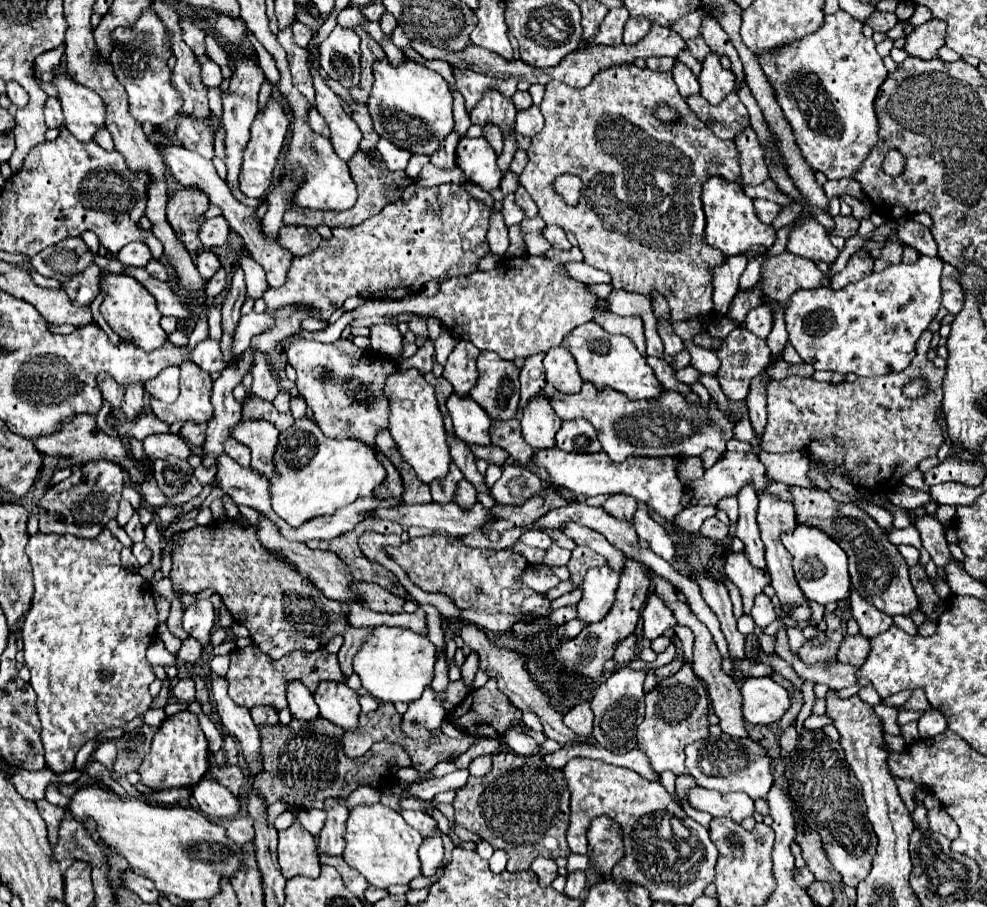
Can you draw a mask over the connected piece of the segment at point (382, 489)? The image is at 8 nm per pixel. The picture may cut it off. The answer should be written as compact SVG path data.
M377 452L377 458L379 462L383 464L383 468L387 470L387 480L381 482L381 486L377 486L374 490L374 495L381 499L387 499L391 497L402 498L403 483L397 468L389 462L389 458L383 454L383 452Z

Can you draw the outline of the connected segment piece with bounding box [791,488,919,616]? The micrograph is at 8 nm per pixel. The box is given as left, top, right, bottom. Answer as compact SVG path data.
M791 488L795 498L795 514L797 522L809 524L813 528L821 528L827 536L831 536L849 558L849 574L851 588L859 592L867 602L871 602L881 612L895 614L911 614L919 608L919 600L909 582L909 566L905 564L901 552L895 544L889 542L887 532L877 526L877 522L865 514L861 508L853 504L835 502L825 490L807 490L807 488Z

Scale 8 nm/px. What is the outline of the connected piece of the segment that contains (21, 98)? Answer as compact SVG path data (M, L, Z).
M9 82L9 84L7 84L7 96L9 96L9 100L11 100L17 108L23 108L23 106L29 102L29 94L27 94L17 82Z

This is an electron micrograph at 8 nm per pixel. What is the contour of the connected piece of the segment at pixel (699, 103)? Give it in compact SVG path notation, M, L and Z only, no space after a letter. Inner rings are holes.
M701 94L685 98L687 106L705 122L721 140L733 140L749 126L749 114L737 94L729 94L721 104L709 104Z

